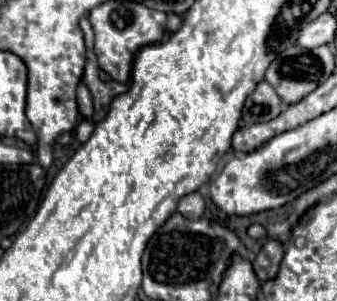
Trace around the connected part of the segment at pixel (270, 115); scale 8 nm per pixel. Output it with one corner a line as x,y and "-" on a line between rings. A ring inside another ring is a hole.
261,81
257,83
255,91
247,97
241,117
245,121
245,125
253,125
253,123
263,123
263,121
271,121
275,119
283,109
283,103
279,99
279,95
275,93
275,89
267,83

